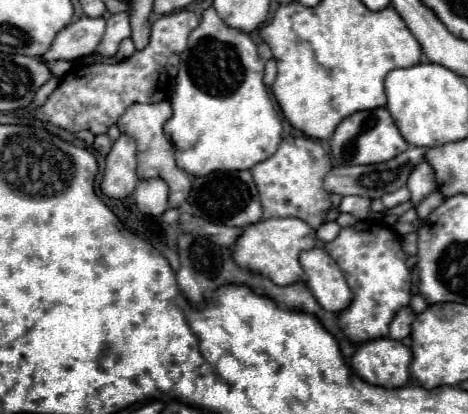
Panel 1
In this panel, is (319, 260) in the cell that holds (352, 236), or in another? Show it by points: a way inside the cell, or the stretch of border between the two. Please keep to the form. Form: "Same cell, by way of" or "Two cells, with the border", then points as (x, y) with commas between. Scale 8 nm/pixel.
Two cells, with the border (323, 245), (324, 250), (328, 251), (328, 254), (331, 255), (344, 273), (344, 278), (353, 292), (353, 300), (350, 306), (337, 315)

